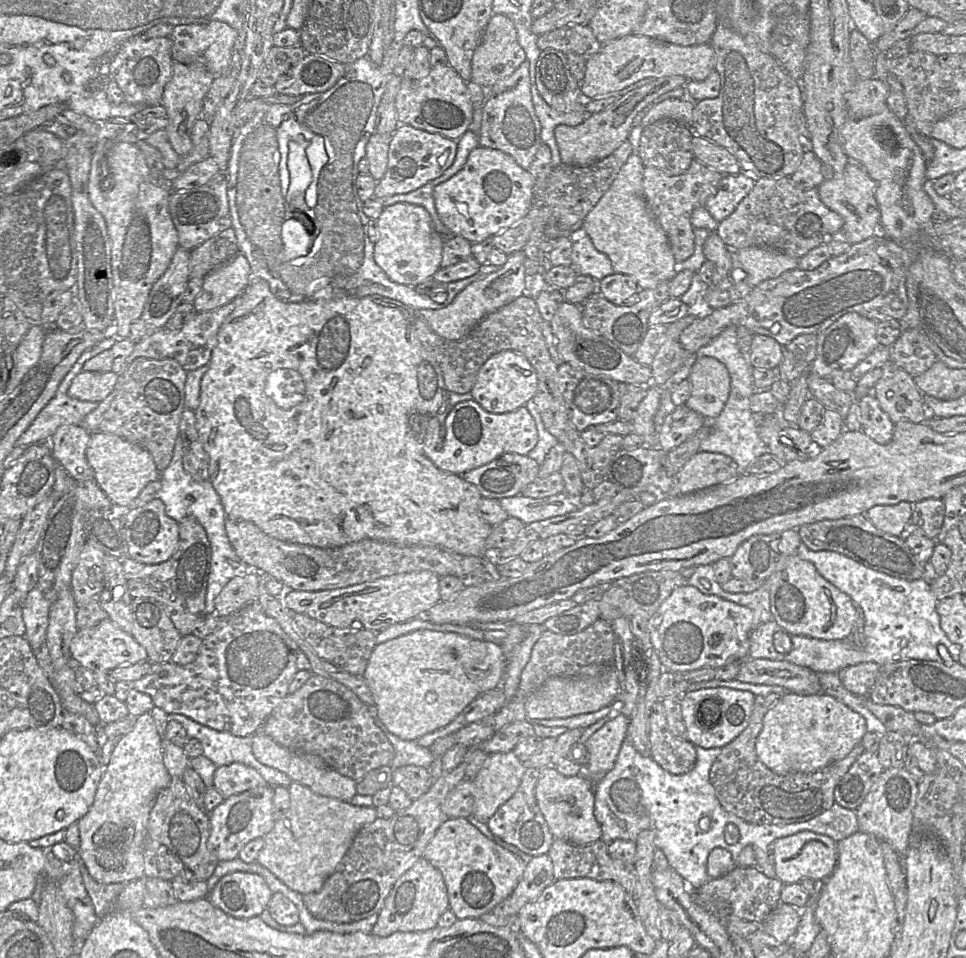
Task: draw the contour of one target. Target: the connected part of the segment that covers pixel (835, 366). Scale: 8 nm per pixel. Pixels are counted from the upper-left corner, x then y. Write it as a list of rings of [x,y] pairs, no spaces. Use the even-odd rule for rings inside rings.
[[[849,312],[841,316],[817,335],[816,356],[810,372],[822,378],[830,379],[835,370],[851,371],[879,346],[876,338],[876,326],[877,322],[856,312]]]

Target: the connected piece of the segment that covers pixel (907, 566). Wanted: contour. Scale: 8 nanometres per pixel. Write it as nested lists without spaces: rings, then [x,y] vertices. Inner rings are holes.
[[[859,514],[836,520],[822,520],[805,524],[797,529],[799,537],[812,551],[834,551],[868,568],[907,581],[921,579],[924,564],[921,564],[899,536],[879,530],[866,514]]]

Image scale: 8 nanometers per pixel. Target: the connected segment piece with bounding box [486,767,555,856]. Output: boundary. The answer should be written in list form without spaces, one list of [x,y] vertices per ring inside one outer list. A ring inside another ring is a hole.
[[[527,767],[516,792],[486,822],[495,836],[531,856],[547,854],[555,839],[536,802],[535,788],[539,775],[540,769]]]

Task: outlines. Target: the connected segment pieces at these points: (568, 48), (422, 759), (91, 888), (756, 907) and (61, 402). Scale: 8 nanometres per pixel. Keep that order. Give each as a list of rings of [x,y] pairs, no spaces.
[[[567,25],[538,36],[540,50],[554,49],[566,53],[576,53],[586,58],[596,54],[601,47],[588,25]]]
[[[368,706],[368,710],[374,723],[382,730],[394,748],[395,755],[389,764],[392,770],[406,765],[421,766],[429,770],[435,758],[429,748],[418,745],[416,741],[400,739],[386,729],[377,716],[375,706]]]
[[[81,863],[81,875],[84,886],[91,898],[95,913],[99,919],[112,912],[116,901],[126,883],[104,884],[94,880],[87,868]]]
[[[736,866],[727,874],[710,879],[696,890],[696,901],[709,912],[714,911],[714,902],[724,900],[731,906],[733,916],[761,924],[781,904],[780,895],[784,883],[778,878],[769,878],[756,867]]]
[[[108,337],[93,347],[87,349],[82,353],[82,355],[78,358],[75,364],[72,366],[70,371],[64,377],[62,382],[60,383],[55,396],[49,401],[49,403],[42,409],[36,419],[32,422],[32,424],[27,428],[27,430],[18,438],[15,446],[29,446],[35,443],[43,443],[48,442],[52,435],[55,433],[57,428],[61,425],[81,425],[84,417],[95,410],[98,406],[98,402],[89,402],[82,401],[75,398],[71,398],[68,395],[68,389],[72,384],[74,378],[83,371],[83,365],[86,361],[98,355],[99,353],[110,350],[112,346],[115,344],[116,340],[119,337]]]

